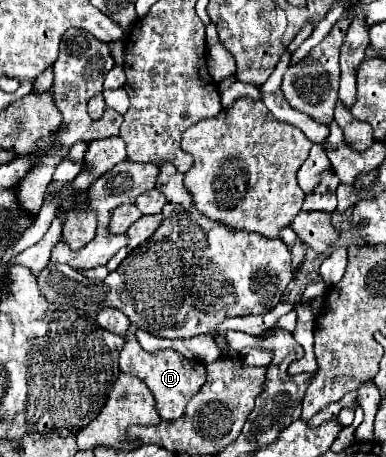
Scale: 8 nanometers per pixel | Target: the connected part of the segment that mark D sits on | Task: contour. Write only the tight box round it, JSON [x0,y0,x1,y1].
[120,332,206,420]

